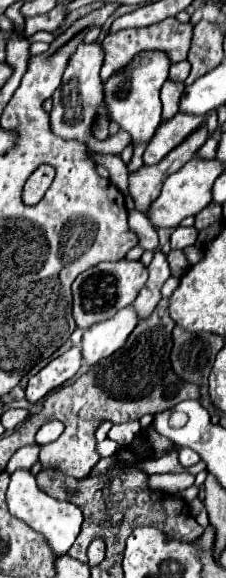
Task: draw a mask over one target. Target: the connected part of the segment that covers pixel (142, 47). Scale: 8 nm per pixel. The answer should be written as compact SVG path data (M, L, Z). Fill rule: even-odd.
M165 19L161 23L143 27L143 29L123 29L117 33L111 33L105 37L103 41L103 49L105 49L105 63L101 67L101 81L107 81L107 77L111 77L113 73L119 73L119 69L125 69L135 55L143 53L143 51L161 51L167 53L171 65L179 63L183 59L187 59L189 47L191 47L191 37L193 37L193 27L191 23L179 23L177 19Z

